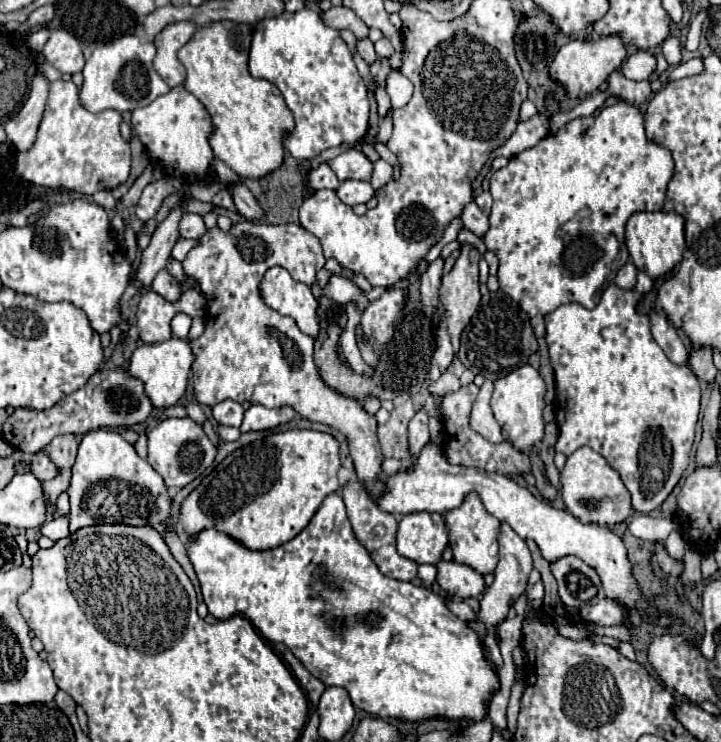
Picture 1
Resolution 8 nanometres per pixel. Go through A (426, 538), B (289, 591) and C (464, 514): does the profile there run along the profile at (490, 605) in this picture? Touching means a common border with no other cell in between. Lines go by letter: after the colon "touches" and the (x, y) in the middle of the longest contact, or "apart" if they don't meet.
A: apart
B: touches (475, 631)
C: touches (497, 547)

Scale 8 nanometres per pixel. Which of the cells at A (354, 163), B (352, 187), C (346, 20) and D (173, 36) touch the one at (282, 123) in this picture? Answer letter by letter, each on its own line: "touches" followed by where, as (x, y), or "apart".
A: apart
B: apart
C: apart
D: touches (178, 57)

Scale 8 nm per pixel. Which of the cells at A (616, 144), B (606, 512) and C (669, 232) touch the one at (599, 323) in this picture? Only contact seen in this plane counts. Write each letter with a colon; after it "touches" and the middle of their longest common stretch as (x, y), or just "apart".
A: touches (578, 304)
B: touches (611, 467)
C: touches (648, 274)

